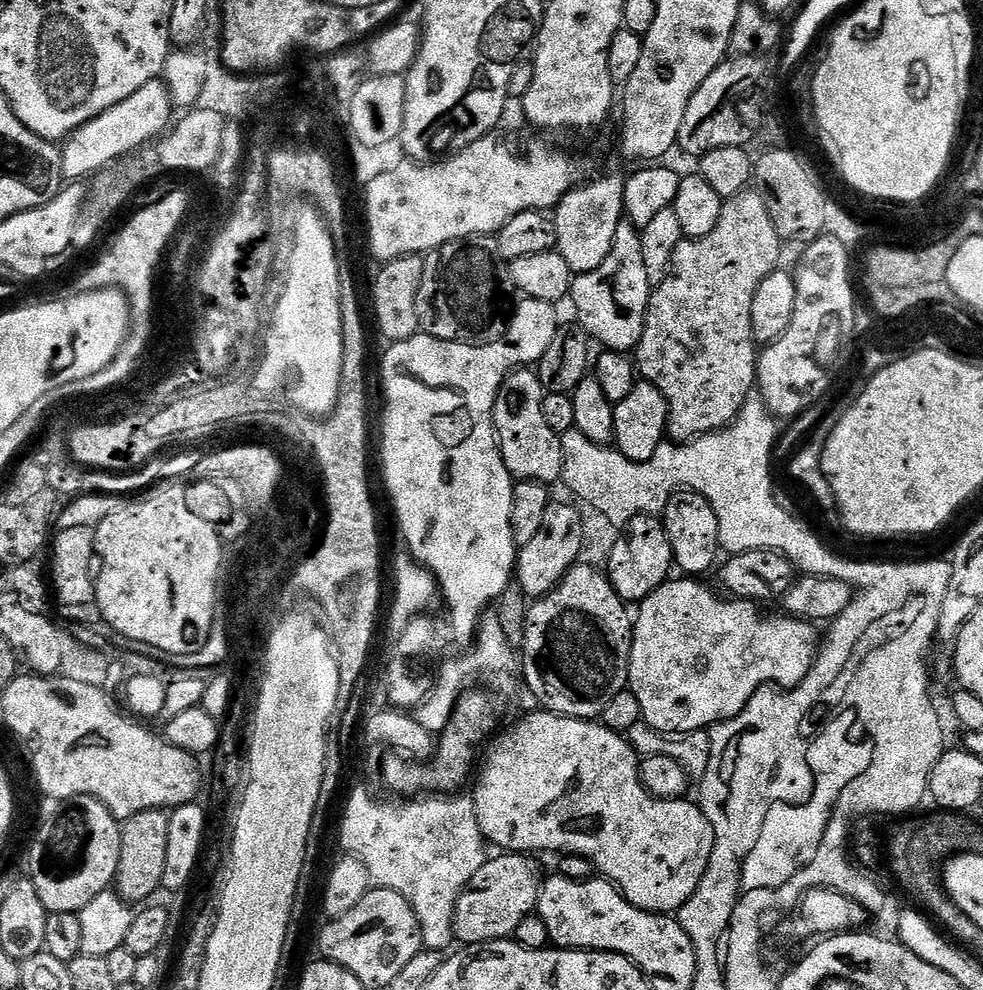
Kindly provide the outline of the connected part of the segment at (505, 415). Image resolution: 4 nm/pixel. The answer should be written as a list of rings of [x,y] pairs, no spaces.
[[[521,366],[502,382],[494,402],[492,421],[509,474],[517,481],[541,480],[552,486],[562,477],[562,442],[558,433],[550,430],[546,414],[542,414],[545,395],[539,375],[531,367]]]

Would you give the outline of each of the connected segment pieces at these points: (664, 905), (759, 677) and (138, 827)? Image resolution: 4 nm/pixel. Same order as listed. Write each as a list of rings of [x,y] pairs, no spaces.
[[[547,710],[529,711],[521,715],[522,718],[513,728],[508,728],[504,733],[501,731],[487,745],[488,753],[483,753],[482,763],[478,768],[480,781],[476,784],[474,799],[476,801],[476,813],[478,814],[478,826],[482,830],[485,841],[489,845],[497,844],[497,849],[508,854],[537,854],[536,852],[558,852],[570,856],[581,856],[592,863],[593,869],[601,877],[607,878],[619,888],[625,898],[636,908],[647,912],[659,912],[661,914],[676,914],[684,907],[685,902],[698,890],[702,878],[708,869],[710,854],[714,850],[714,830],[701,810],[699,803],[691,799],[660,800],[657,796],[651,796],[644,788],[640,780],[641,757],[629,744],[621,733],[610,730],[602,722],[592,720],[576,720],[573,716],[558,716]]]
[[[669,578],[665,584],[658,586],[654,594],[645,600],[639,601],[640,613],[635,613],[634,627],[632,629],[632,653],[628,663],[628,688],[638,698],[638,706],[642,720],[654,731],[665,734],[685,734],[689,732],[702,732],[711,729],[714,724],[723,724],[726,720],[733,720],[738,713],[750,702],[750,698],[765,686],[779,686],[784,690],[791,690],[800,684],[812,668],[812,662],[818,652],[818,636],[816,640],[815,623],[807,620],[796,620],[793,616],[779,614],[780,616],[763,616],[757,605],[751,600],[737,600],[721,594],[715,587],[707,588],[700,578]]]
[[[146,808],[120,825],[120,857],[114,881],[114,891],[132,906],[143,905],[152,893],[160,890],[166,865],[166,838],[169,813],[158,808]]]

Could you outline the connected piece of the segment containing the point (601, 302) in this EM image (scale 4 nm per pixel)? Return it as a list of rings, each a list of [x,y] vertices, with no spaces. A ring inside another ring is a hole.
[[[622,222],[616,228],[616,241],[612,243],[606,262],[589,272],[581,272],[573,279],[570,301],[576,307],[575,319],[588,332],[597,345],[613,352],[631,353],[640,344],[642,330],[648,313],[648,300],[652,296],[654,285],[648,280],[646,262],[642,262],[642,242],[640,232],[634,225]]]

